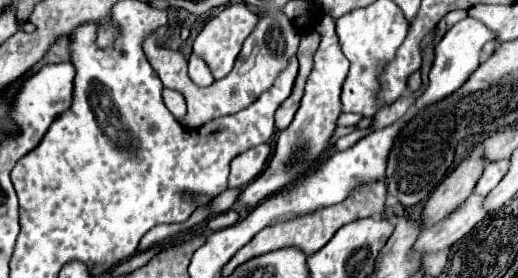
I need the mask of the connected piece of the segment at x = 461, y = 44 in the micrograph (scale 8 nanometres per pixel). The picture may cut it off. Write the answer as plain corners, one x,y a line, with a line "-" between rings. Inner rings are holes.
465,18
461,22
457,22
445,36
443,40
437,44
435,48
435,60
433,60
433,68
429,72
429,86
425,90
425,94
415,102
413,108
425,108
427,104
433,104
449,94
453,94
479,66
479,54
481,48
489,42
489,40
497,40
497,34
487,28
483,22
475,20
475,18

